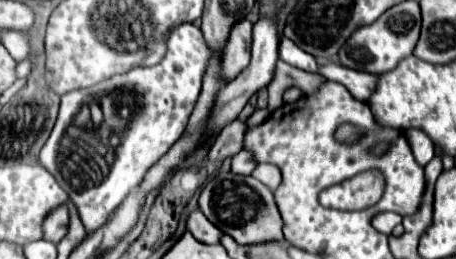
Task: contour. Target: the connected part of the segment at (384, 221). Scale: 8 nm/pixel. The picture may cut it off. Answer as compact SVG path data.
M379 212L375 218L373 218L373 226L375 230L379 230L381 234L391 234L391 230L401 224L401 216L395 214L395 212Z

